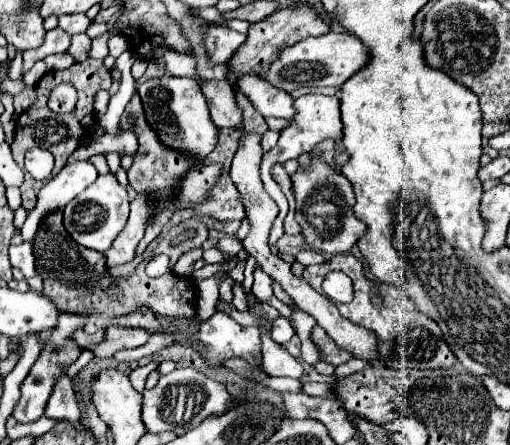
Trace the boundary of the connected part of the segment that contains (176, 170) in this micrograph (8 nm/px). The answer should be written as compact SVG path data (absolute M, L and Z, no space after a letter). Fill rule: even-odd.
M134 94L132 98L130 98L130 102L128 102L128 106L126 106L126 110L124 110L124 118L122 118L122 130L128 130L130 126L134 124L134 130L136 130L136 134L138 134L138 140L140 140L140 148L138 148L138 152L136 152L136 156L134 156L134 164L132 164L132 168L128 170L128 180L130 180L130 186L134 188L134 190L138 190L138 192L150 192L154 198L156 198L156 216L152 218L152 222L150 222L150 226L146 228L146 234L144 234L144 238L142 238L142 242L138 244L138 250L136 250L136 254L142 254L144 250L146 250L146 246L160 234L160 230L162 230L162 226L168 222L168 218L172 216L172 186L176 184L176 182L180 182L180 178L184 176L184 172L188 172L190 168L194 168L196 166L196 162L194 160L188 160L190 156L184 156L184 154L180 154L180 152L174 152L174 150L170 150L170 148L164 148L164 144L158 140L158 136L156 136L156 132L148 126L148 122L146 122L146 118L144 118L144 110L142 110L142 104L140 104L140 96L138 94Z

